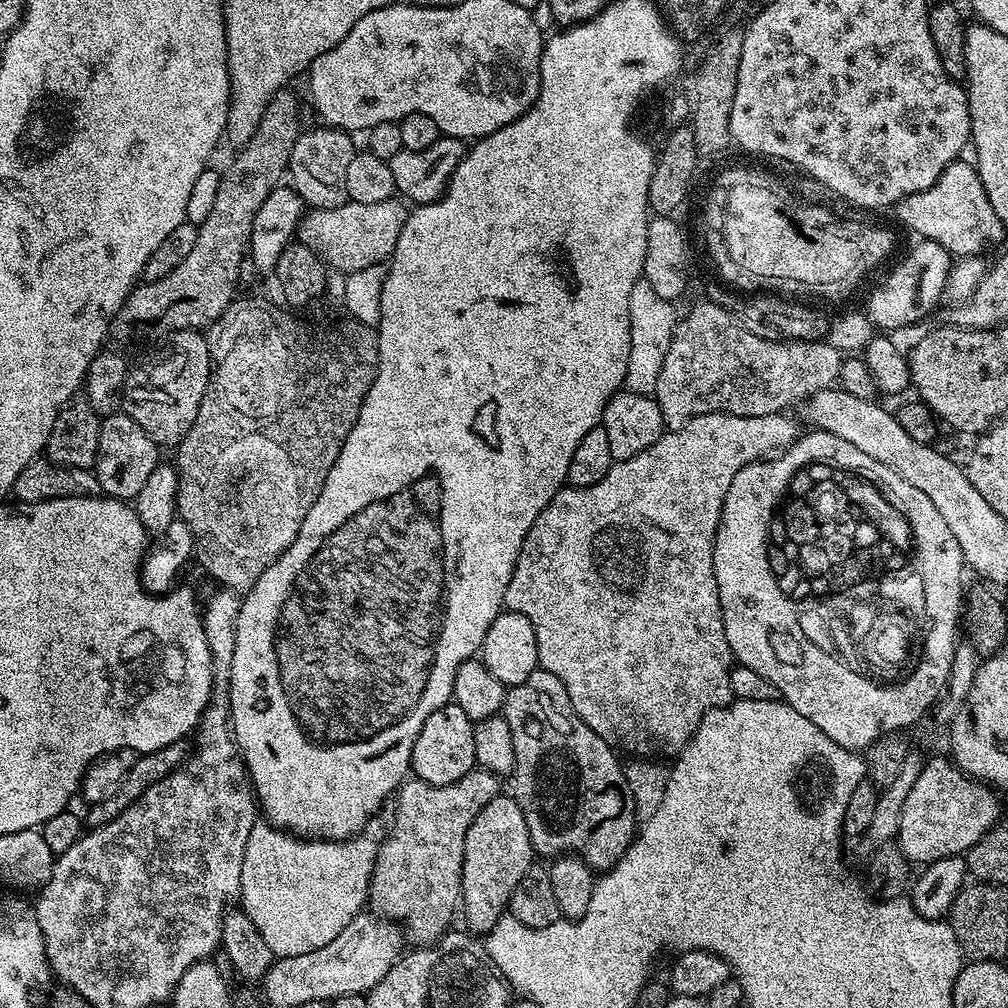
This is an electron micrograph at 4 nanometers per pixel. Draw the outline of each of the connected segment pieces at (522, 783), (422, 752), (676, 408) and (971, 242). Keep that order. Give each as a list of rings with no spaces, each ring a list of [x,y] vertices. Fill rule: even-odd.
[[[532,672],[526,682],[507,689],[502,715],[510,722],[510,734],[514,734],[516,765],[510,792],[526,814],[533,853],[547,858],[576,854],[591,832],[608,832],[609,861],[621,860],[638,831],[625,765],[620,764],[617,749],[578,718],[566,686],[554,674]]]
[[[455,702],[443,704],[422,726],[412,751],[411,775],[417,780],[425,780],[434,786],[446,786],[458,782],[462,774],[477,767],[474,758],[474,721]]]
[[[701,308],[699,312],[692,315],[692,320],[686,322],[681,319],[676,325],[672,341],[670,342],[670,350],[666,350],[666,362],[662,362],[662,374],[658,374],[658,386],[654,393],[654,399],[659,404],[662,414],[664,415],[664,423],[669,429],[675,430],[683,428],[692,423],[696,416],[702,414],[710,414],[711,412],[729,412],[730,414],[738,414],[739,416],[765,416],[766,414],[774,414],[775,412],[784,412],[788,410],[791,404],[799,405],[801,402],[813,396],[815,392],[821,392],[823,388],[833,387],[840,379],[840,361],[842,353],[839,348],[835,348],[830,342],[781,342],[779,340],[767,340],[756,334],[750,333],[749,330],[742,326],[737,327],[736,324],[729,320],[724,312],[716,308]]]
[[[957,158],[926,190],[918,194],[910,194],[906,199],[895,205],[894,213],[912,232],[917,232],[917,237],[933,240],[943,246],[953,257],[963,258],[965,256],[980,256],[984,254],[991,244],[996,244],[1003,238],[1006,226],[994,214],[994,206],[990,206],[990,198],[986,198],[986,190],[982,186],[982,178],[976,172],[975,163],[964,161],[964,158]]]

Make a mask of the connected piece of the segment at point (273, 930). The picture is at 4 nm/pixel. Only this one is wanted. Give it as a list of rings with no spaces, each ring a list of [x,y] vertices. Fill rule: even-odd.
[[[258,818],[254,822],[254,826],[250,826],[250,838],[246,838],[246,854],[242,854],[242,878],[240,879],[238,900],[239,903],[244,903],[241,904],[242,911],[254,922],[254,926],[258,926],[258,932],[262,934],[262,938],[266,938],[266,946],[270,946],[273,957],[279,958],[282,956],[310,954],[314,950],[318,950],[322,946],[334,942],[334,938],[338,938],[338,934],[342,934],[342,930],[346,930],[348,923],[358,913],[365,911],[368,904],[368,887],[372,881],[377,847],[377,841],[375,839],[372,841],[368,837],[368,834],[353,836],[350,840],[309,840],[294,836],[290,832],[283,832],[283,830],[274,827],[273,824],[269,824],[263,818]]]

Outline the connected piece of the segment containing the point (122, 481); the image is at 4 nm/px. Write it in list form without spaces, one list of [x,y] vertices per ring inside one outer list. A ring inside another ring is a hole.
[[[126,414],[103,417],[100,421],[98,454],[96,455],[94,469],[96,481],[100,483],[100,492],[117,500],[135,501],[138,490],[142,490],[142,486],[146,486],[150,474],[154,474],[157,464],[161,463],[162,456],[160,456],[160,452],[161,449],[152,441],[150,434],[146,434],[146,430],[142,430],[142,426],[138,426],[138,422],[134,422],[134,418],[130,418]]]

